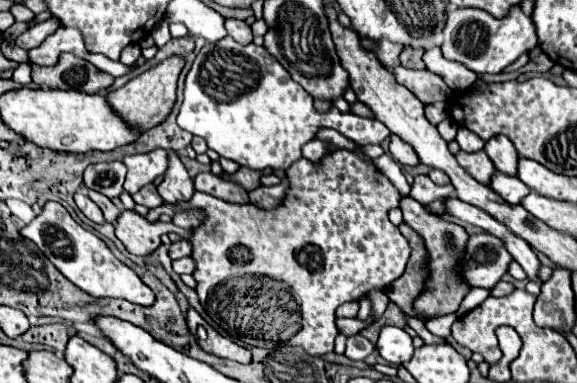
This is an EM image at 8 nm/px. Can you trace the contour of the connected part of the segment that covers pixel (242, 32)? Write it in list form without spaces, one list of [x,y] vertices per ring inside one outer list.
[[[225,18],[225,30],[229,36],[233,36],[233,40],[249,44],[253,40],[251,28],[245,20],[237,20],[237,18]]]

